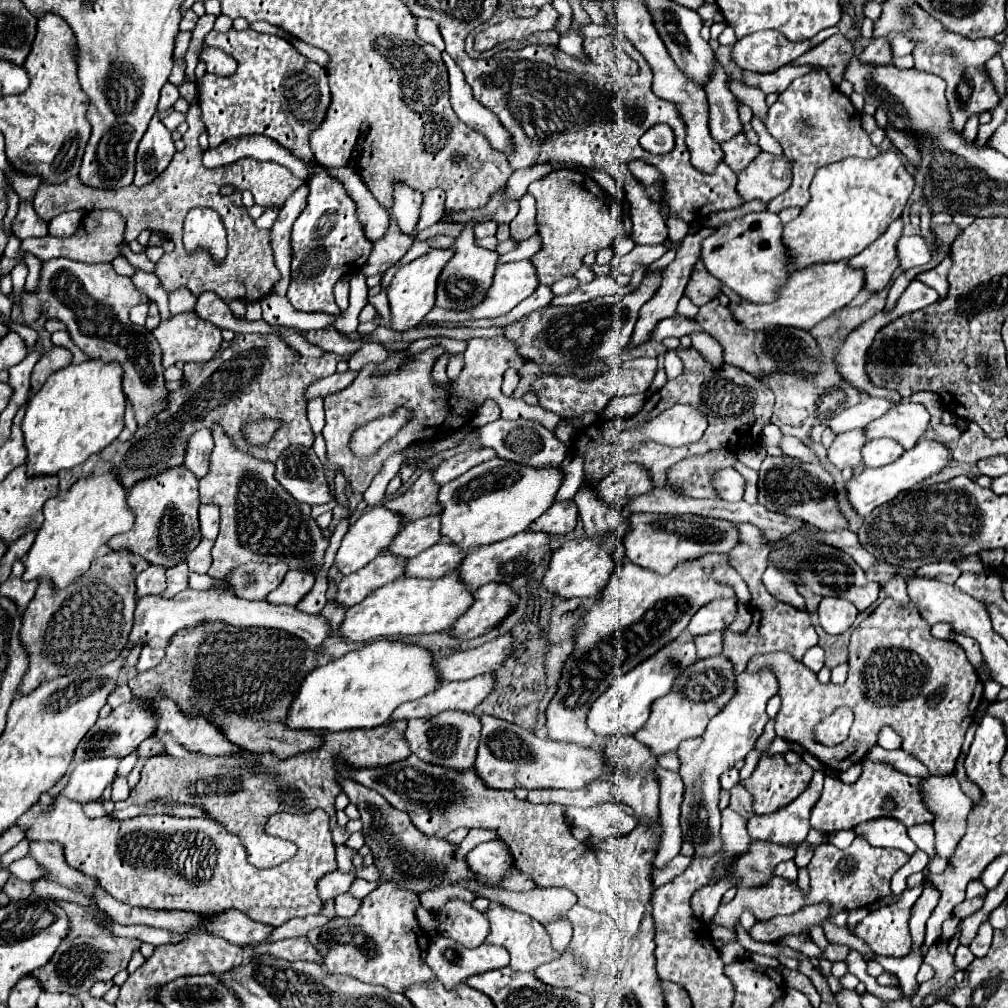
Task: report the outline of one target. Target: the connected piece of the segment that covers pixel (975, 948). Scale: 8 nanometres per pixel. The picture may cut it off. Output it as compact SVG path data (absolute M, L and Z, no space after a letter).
M986 921L986 923L980 925L974 941L970 943L970 951L976 957L984 957L988 953L988 949L990 949L990 943L992 943L992 925L990 925L990 921Z

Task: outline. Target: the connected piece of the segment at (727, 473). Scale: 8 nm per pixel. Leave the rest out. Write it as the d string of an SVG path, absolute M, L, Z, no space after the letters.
M732 467L716 471L712 477L712 485L714 485L714 491L718 493L718 497L728 503L736 503L744 495L744 479Z

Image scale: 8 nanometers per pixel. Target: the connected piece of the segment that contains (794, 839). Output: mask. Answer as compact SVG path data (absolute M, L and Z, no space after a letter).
M816 771L808 789L784 809L770 813L770 815L754 815L748 821L748 833L756 839L788 845L788 843L802 843L810 831L810 811L816 805L824 783L824 771Z

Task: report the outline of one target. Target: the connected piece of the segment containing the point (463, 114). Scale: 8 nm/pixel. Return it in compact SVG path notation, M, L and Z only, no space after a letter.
M442 53L442 59L448 67L448 77L450 77L450 103L456 115L474 131L482 133L494 149L503 152L506 155L512 151L512 141L508 141L508 131L500 125L500 119L490 111L484 109L474 97L472 89L464 81L464 75L460 73L460 67L454 65L452 57L448 53Z

